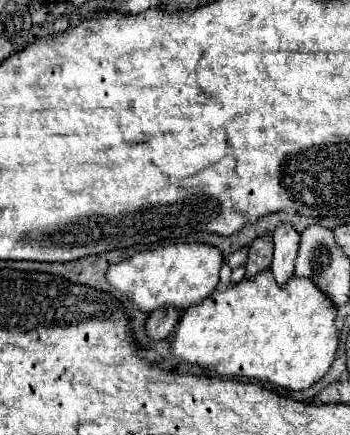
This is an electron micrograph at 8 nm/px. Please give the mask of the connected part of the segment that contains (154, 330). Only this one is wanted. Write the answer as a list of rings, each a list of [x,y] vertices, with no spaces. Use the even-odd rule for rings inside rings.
[[[160,309],[160,311],[154,311],[154,315],[150,315],[146,319],[148,339],[152,339],[152,341],[168,339],[170,333],[174,331],[176,323],[178,323],[178,309]]]

